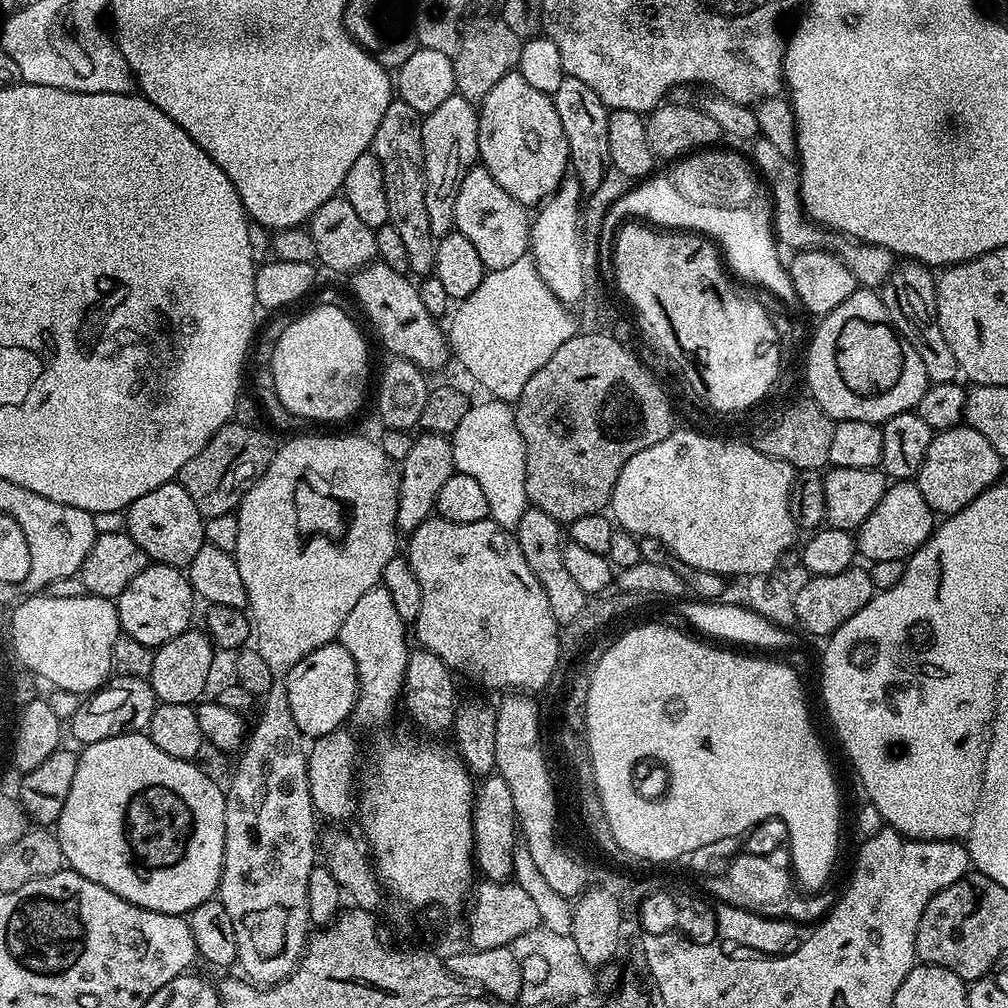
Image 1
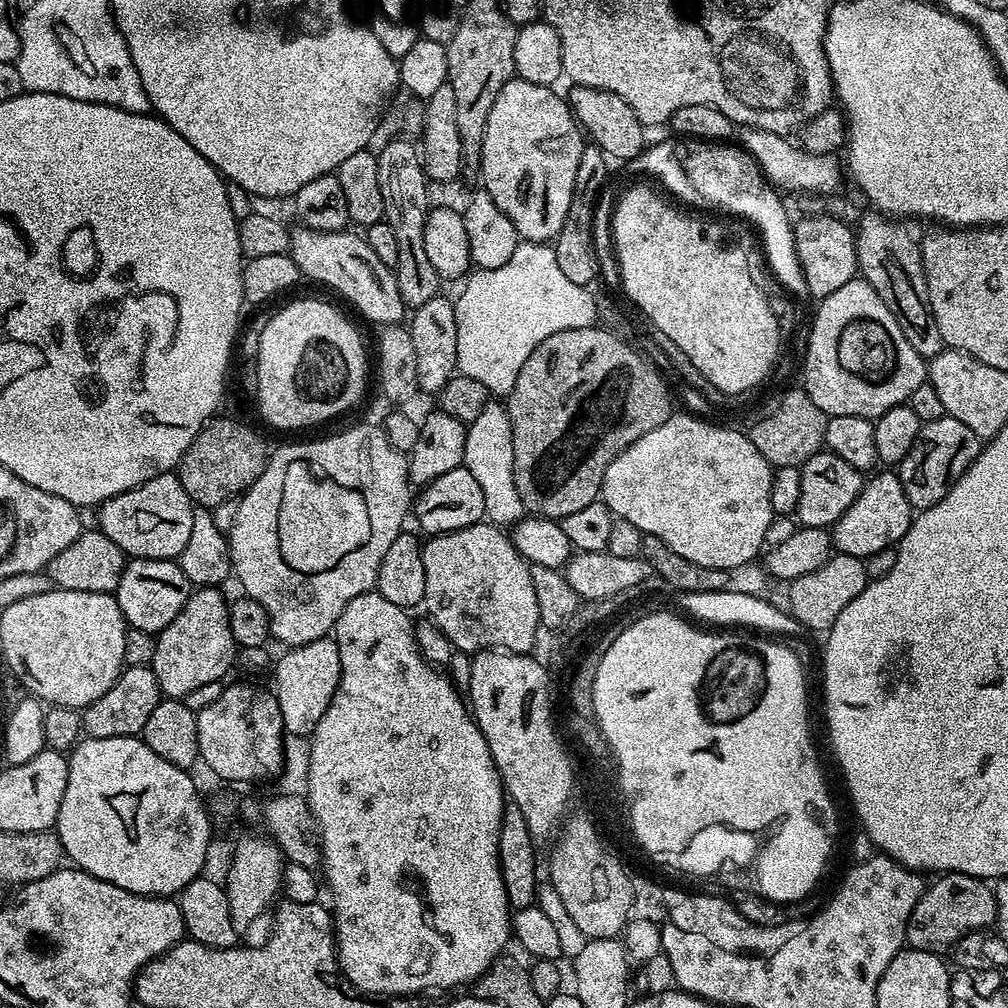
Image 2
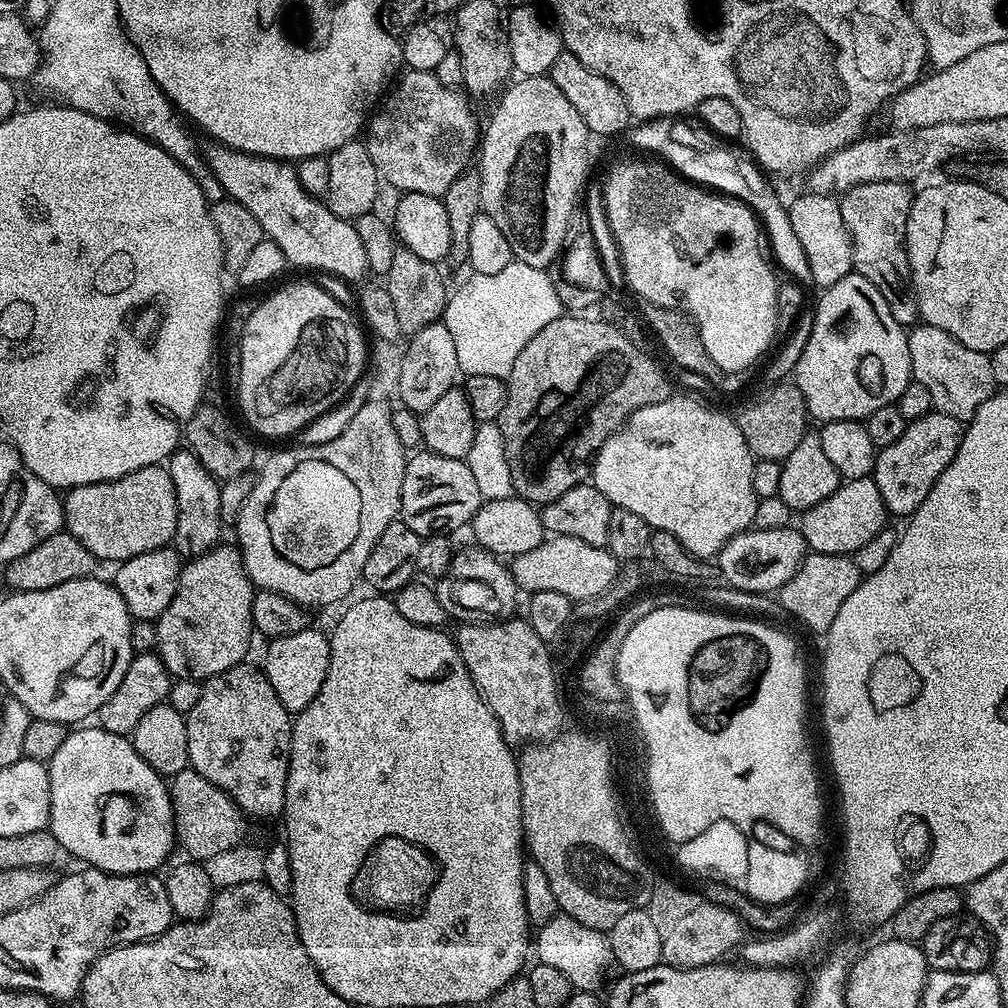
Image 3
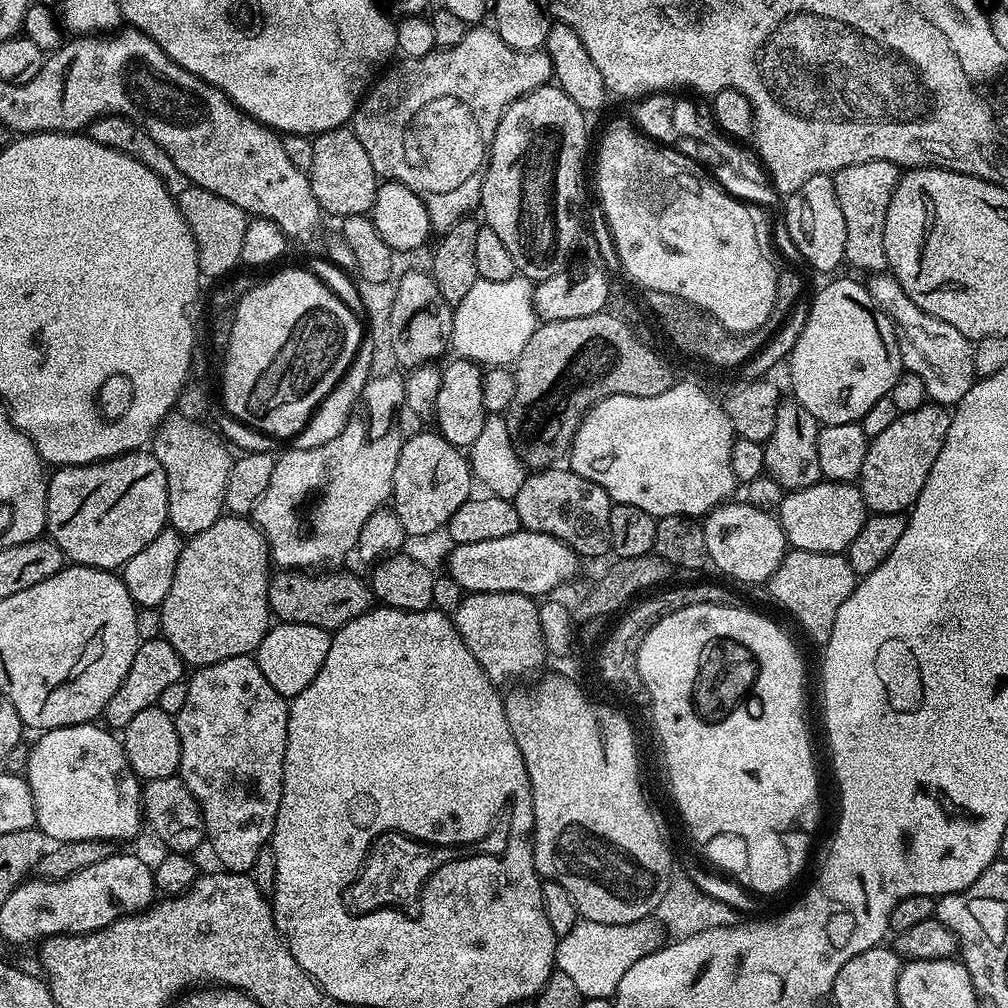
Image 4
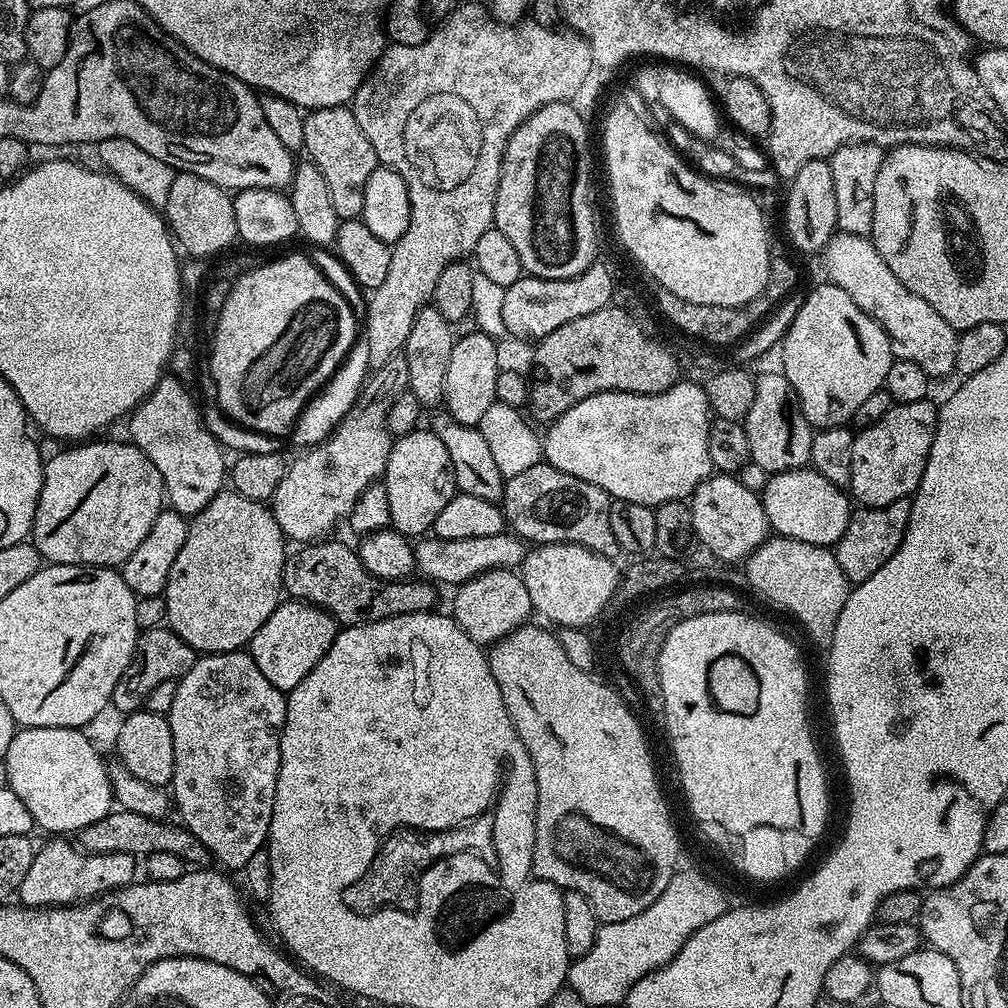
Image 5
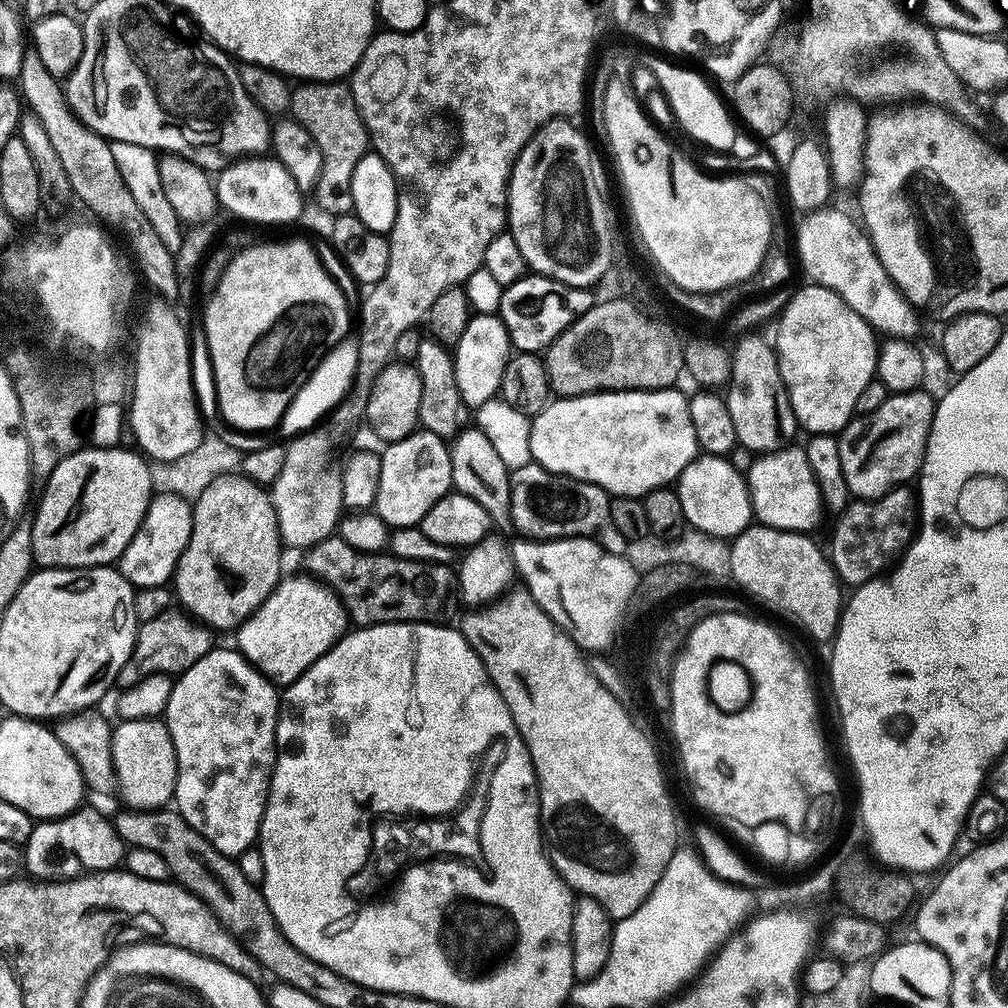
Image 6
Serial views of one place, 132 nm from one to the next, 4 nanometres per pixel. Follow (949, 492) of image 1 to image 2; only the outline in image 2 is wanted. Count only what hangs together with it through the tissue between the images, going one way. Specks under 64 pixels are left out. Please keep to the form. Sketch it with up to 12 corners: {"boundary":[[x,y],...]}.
{"boundary":[[945,414],[920,433],[898,475],[913,509],[942,502],[982,441]]}

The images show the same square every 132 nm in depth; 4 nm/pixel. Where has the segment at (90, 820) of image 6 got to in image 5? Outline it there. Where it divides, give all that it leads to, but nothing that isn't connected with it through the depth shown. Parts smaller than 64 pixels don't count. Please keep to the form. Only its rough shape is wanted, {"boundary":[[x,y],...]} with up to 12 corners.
{"boundary":[[52,838],[18,889],[29,908],[71,906],[137,879],[137,857]]}

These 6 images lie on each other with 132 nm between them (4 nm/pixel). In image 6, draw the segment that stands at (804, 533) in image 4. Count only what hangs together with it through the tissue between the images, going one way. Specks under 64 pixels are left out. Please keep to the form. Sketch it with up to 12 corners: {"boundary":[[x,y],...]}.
{"boundary":[[803,447],[755,457],[752,515],[808,534],[822,513]]}

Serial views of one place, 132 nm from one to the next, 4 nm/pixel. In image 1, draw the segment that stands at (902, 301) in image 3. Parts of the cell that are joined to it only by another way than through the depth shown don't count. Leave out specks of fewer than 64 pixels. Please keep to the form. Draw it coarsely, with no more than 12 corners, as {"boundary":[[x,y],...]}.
{"boundary":[[901,259],[882,299],[929,381],[953,382],[954,353],[936,317],[936,282]]}

